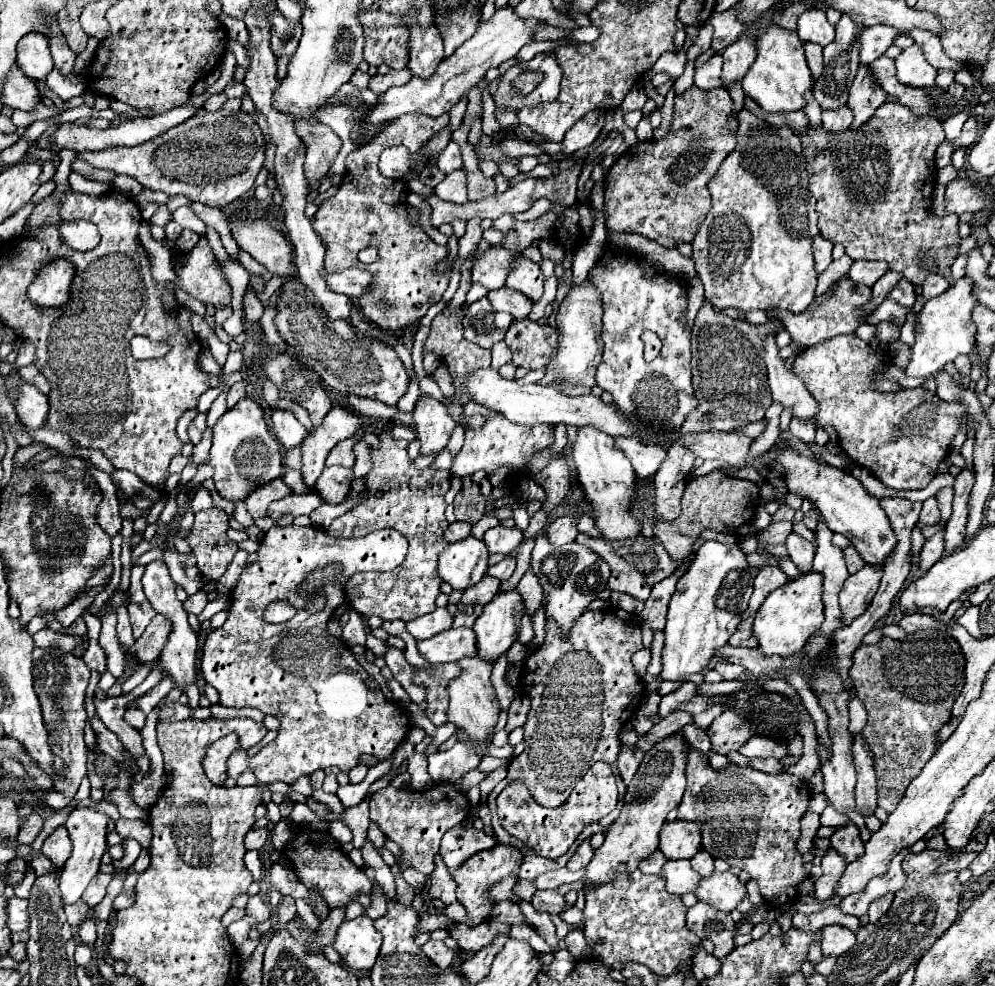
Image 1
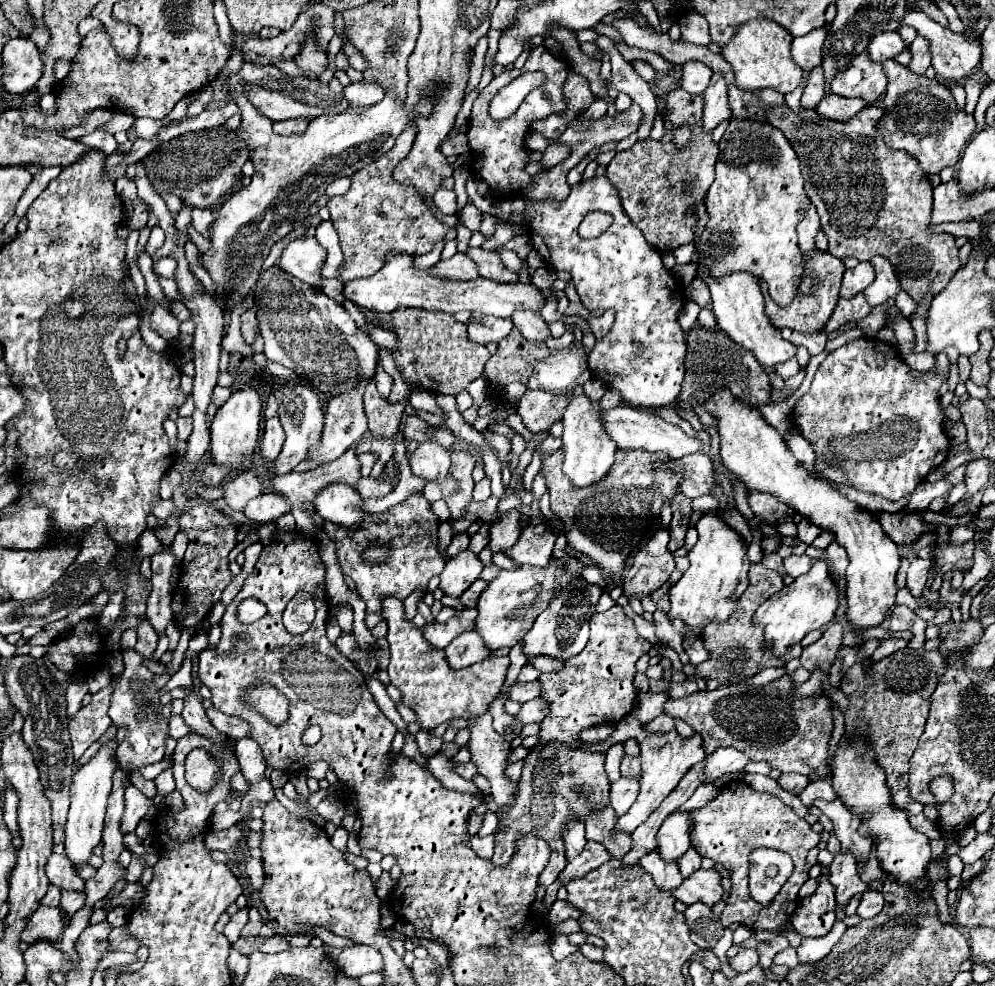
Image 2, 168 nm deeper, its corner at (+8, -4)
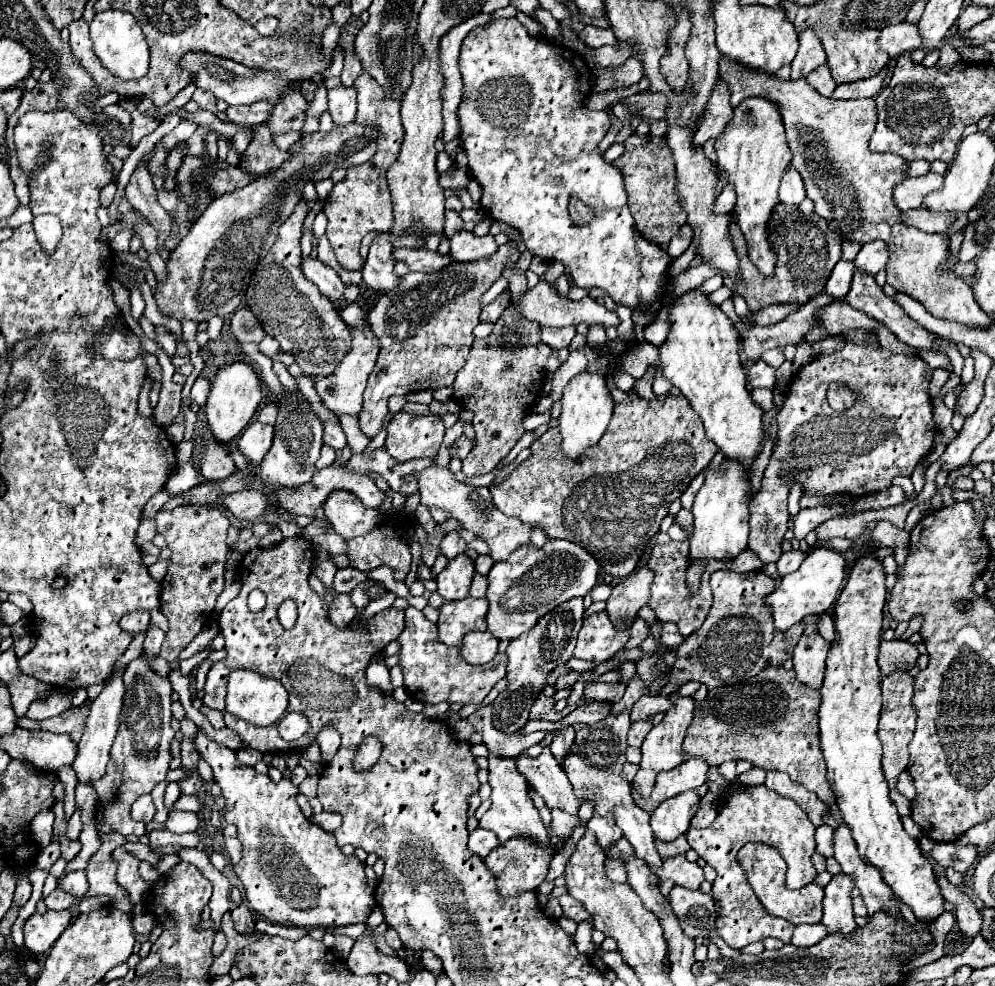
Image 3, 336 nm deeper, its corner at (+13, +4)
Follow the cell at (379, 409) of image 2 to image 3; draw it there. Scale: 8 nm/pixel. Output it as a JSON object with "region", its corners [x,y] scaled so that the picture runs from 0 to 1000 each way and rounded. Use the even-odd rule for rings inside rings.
{"region":[[[510,245],[502,249],[491,264],[455,266],[433,278],[411,276],[395,296],[383,300],[371,316],[371,333],[375,333],[375,339],[383,349],[383,357],[365,400],[361,432],[367,442],[377,444],[383,436],[387,422],[391,420],[391,402],[455,389],[459,377],[467,371],[471,353],[475,351],[473,337],[481,329],[483,298],[504,280],[510,268],[518,268],[520,264],[522,254]]]}

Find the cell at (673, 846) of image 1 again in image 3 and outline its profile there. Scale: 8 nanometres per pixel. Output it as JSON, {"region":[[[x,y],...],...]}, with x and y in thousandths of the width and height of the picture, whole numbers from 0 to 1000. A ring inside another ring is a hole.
{"region":[[[686,803],[684,807],[666,811],[654,828],[654,840],[658,850],[664,854],[674,854],[680,848],[688,846],[694,830],[701,824],[703,811],[705,809],[698,803]]]}

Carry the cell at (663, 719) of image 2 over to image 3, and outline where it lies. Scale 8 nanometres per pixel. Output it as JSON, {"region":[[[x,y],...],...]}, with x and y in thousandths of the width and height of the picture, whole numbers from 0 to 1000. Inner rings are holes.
{"region":[[[640,730],[640,732],[636,732],[634,738],[632,738],[632,757],[644,759],[644,755],[646,755],[646,751],[652,744],[654,738],[656,738],[654,730]]]}

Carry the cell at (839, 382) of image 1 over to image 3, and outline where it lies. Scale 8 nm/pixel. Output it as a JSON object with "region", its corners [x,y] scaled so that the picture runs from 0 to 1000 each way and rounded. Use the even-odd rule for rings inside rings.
{"region":[[[849,345],[845,355],[837,359],[823,359],[817,367],[807,371],[789,402],[785,418],[781,420],[783,450],[769,475],[765,497],[755,505],[755,540],[753,558],[757,558],[769,572],[781,570],[785,564],[785,550],[791,540],[791,501],[797,489],[805,489],[807,497],[815,501],[855,501],[869,503],[895,493],[899,483],[916,483],[922,469],[926,469],[938,454],[942,434],[938,428],[936,400],[934,400],[934,371],[924,361],[899,359],[877,349],[859,349]],[[835,387],[851,389],[859,396],[861,406],[855,414],[841,418],[831,410],[831,394]]]}

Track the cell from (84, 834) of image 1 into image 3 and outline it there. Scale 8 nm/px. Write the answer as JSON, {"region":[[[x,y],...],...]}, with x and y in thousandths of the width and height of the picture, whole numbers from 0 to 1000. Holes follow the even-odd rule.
{"region":[[[124,680],[116,682],[114,688],[110,688],[106,692],[104,702],[91,714],[91,724],[85,732],[85,744],[83,744],[81,753],[77,755],[77,769],[73,773],[77,793],[81,793],[81,795],[93,795],[93,791],[99,791],[106,785],[106,779],[110,773],[110,759],[114,757],[114,751],[118,746],[118,738],[120,738],[120,722],[122,722],[124,702],[126,702],[122,684],[124,684]]]}

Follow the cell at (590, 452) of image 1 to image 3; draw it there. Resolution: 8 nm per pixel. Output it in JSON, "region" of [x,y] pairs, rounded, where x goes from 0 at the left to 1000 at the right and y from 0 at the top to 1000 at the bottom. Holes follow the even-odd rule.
{"region":[[[584,377],[580,379],[566,396],[564,402],[564,422],[562,422],[562,434],[564,434],[564,456],[568,458],[568,462],[572,462],[574,467],[584,467],[586,458],[594,452],[598,452],[604,442],[608,440],[614,420],[616,420],[616,412],[618,408],[612,402],[612,396],[608,391],[608,381],[604,379],[594,379],[594,377]]]}

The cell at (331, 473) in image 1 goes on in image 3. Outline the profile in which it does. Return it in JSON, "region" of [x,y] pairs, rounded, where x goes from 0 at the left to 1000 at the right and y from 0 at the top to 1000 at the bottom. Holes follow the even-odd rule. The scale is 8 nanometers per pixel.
{"region":[[[335,497],[325,511],[325,517],[335,538],[347,548],[365,544],[385,531],[385,523],[381,517],[367,515],[355,499],[347,497]]]}

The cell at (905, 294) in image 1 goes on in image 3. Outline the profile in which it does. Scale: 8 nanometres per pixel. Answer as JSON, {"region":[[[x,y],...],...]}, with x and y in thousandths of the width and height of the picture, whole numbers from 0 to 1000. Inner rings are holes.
{"region":[[[877,243],[877,245],[871,245],[865,249],[861,262],[859,262],[859,270],[873,278],[873,280],[879,280],[881,276],[889,274],[891,272],[891,252],[889,252],[889,245],[887,243]]]}

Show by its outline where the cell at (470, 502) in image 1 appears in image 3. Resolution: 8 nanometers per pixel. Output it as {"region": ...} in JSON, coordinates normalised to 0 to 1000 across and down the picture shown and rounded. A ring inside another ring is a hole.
{"region":[[[463,442],[463,444],[459,444],[459,446],[457,446],[457,450],[451,454],[451,460],[453,460],[453,465],[455,465],[455,462],[459,462],[459,465],[467,467],[467,465],[469,465],[469,460],[473,458],[473,454],[475,454],[473,446],[471,446],[469,442]]]}

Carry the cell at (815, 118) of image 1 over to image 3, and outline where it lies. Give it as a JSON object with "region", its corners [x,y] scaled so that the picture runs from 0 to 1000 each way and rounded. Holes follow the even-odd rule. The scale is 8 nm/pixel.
{"region":[[[811,28],[809,32],[803,32],[803,53],[795,63],[795,81],[809,79],[817,69],[827,67],[829,63],[831,63],[831,57],[819,32],[815,28]]]}

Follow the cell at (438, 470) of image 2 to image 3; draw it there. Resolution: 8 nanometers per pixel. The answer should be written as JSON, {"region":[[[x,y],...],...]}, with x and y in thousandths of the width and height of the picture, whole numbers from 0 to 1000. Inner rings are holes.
{"region":[[[435,467],[433,473],[429,473],[421,483],[421,499],[423,499],[423,511],[445,515],[453,521],[453,525],[461,527],[469,538],[477,540],[483,548],[487,548],[493,556],[495,568],[508,568],[518,560],[522,554],[528,554],[534,550],[534,540],[530,531],[526,531],[520,525],[512,525],[506,519],[502,519],[493,507],[491,495],[477,495],[465,489],[459,489],[455,479],[451,475],[445,475]]]}

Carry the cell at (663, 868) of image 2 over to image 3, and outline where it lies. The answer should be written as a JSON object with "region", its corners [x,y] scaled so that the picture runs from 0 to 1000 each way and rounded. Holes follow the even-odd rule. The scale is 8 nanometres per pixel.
{"region":[[[632,720],[624,722],[622,726],[610,726],[604,732],[598,732],[586,740],[580,742],[576,763],[568,769],[566,779],[572,787],[572,793],[578,799],[578,807],[586,811],[598,811],[598,824],[608,828],[612,822],[616,822],[620,838],[626,842],[626,848],[636,856],[640,870],[648,872],[652,880],[664,880],[666,870],[660,864],[658,848],[652,838],[652,826],[640,815],[636,815],[634,809],[634,795],[626,791],[626,775],[628,775],[628,759],[630,759],[630,740],[632,740]]]}

